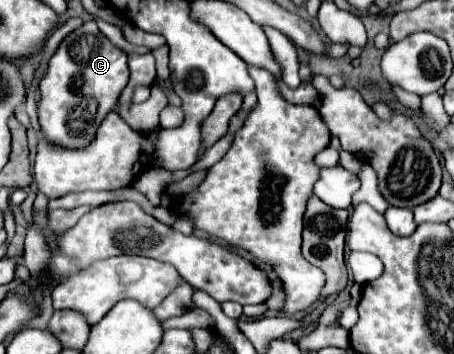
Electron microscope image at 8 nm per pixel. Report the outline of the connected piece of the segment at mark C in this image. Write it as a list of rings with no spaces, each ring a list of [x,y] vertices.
[[[86,21],[80,29],[64,37],[54,57],[50,57],[46,75],[40,81],[42,99],[38,111],[44,137],[54,145],[70,149],[86,147],[94,139],[94,133],[106,113],[114,111],[126,85],[126,53],[108,41],[108,37],[98,29],[96,21]]]

